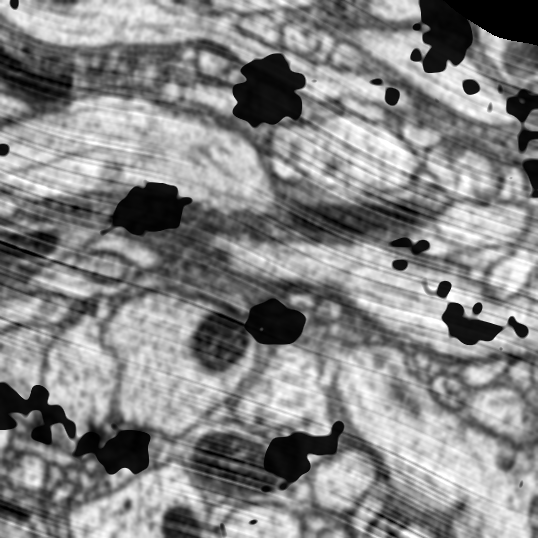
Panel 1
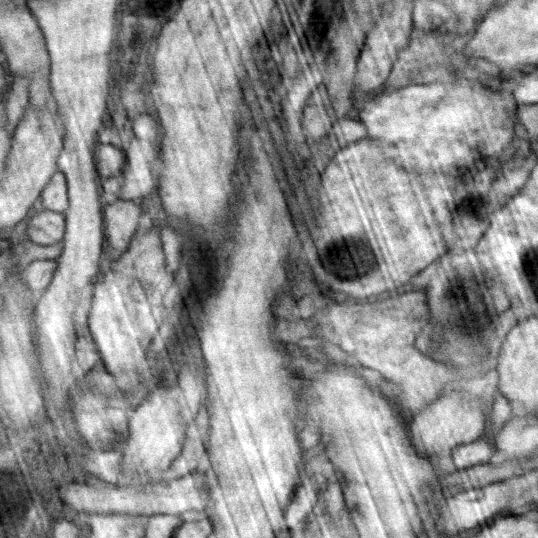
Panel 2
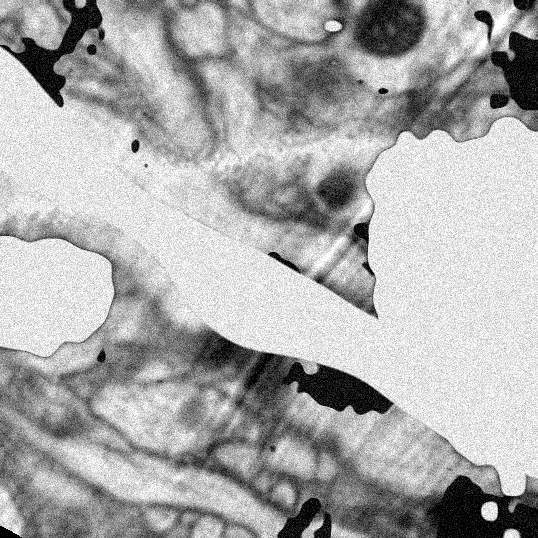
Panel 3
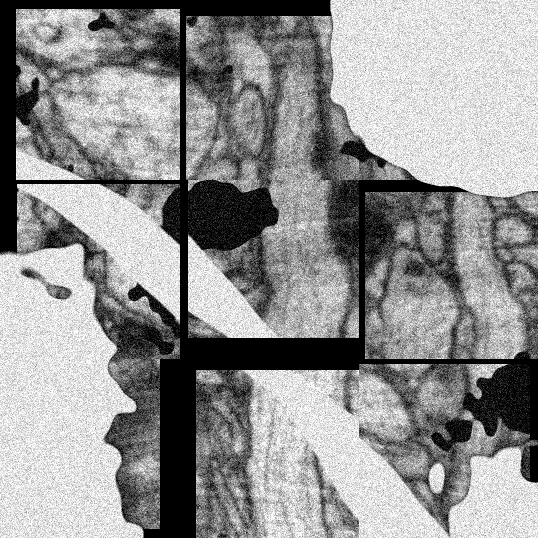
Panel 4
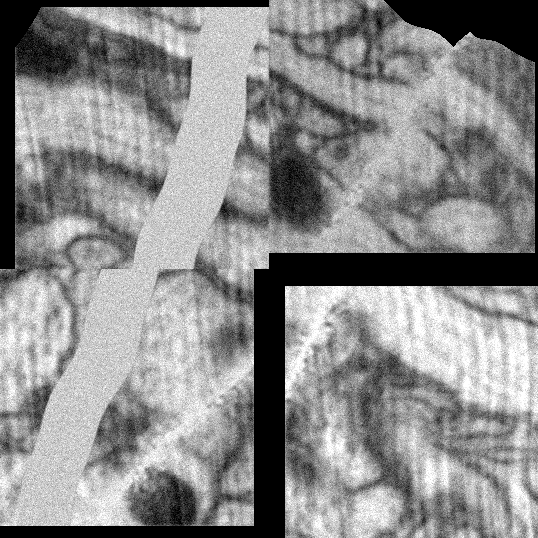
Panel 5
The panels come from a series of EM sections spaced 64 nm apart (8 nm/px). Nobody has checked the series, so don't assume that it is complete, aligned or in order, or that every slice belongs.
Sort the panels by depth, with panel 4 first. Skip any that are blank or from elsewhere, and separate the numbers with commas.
4, 5, 3, 2, 1

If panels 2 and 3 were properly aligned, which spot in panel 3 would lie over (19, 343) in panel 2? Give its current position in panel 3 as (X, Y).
(87, 498)

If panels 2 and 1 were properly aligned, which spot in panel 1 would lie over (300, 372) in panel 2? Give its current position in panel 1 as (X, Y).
(362, 339)

